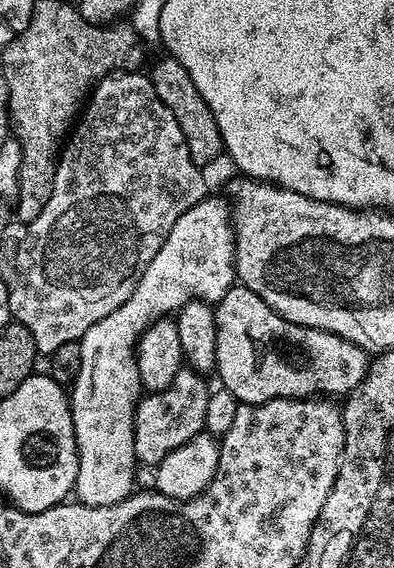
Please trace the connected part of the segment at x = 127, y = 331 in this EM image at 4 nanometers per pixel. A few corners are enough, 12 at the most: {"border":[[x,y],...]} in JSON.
{"border":[[196,203],[81,340],[75,495],[126,502],[137,342],[235,283],[230,210]]}

